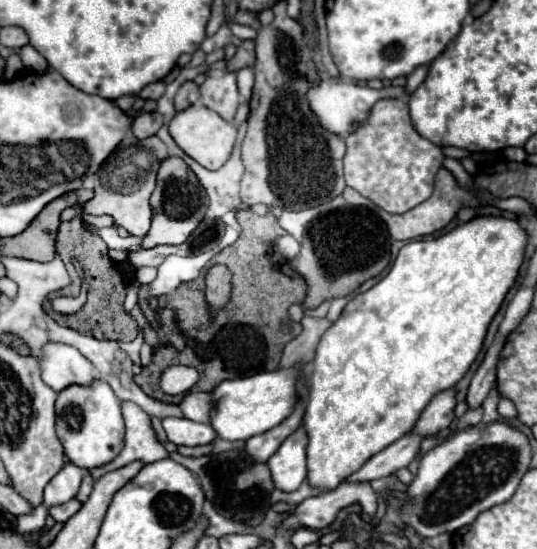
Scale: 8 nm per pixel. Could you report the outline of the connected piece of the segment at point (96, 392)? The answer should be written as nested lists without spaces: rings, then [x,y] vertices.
[[[91,380],[89,384],[69,384],[57,394],[57,436],[65,448],[67,458],[81,468],[95,468],[107,464],[123,448],[123,416],[121,404],[105,380]]]

